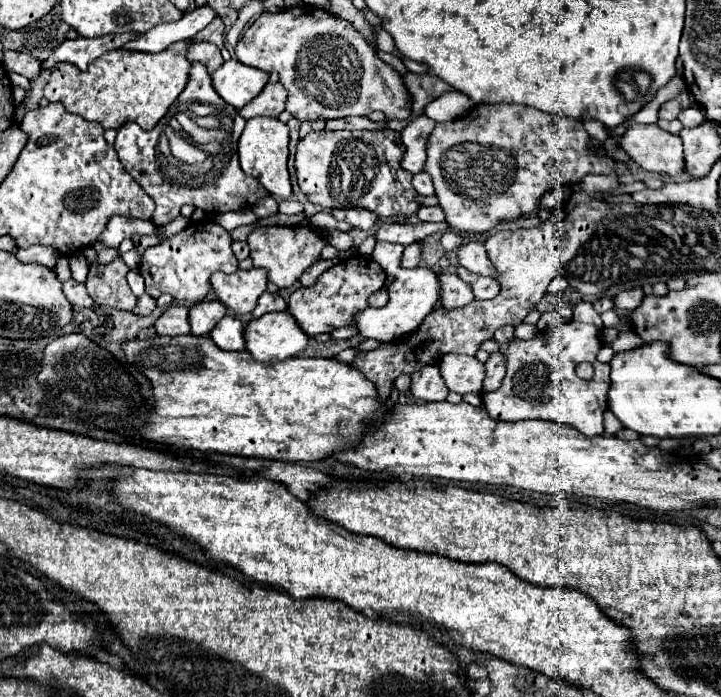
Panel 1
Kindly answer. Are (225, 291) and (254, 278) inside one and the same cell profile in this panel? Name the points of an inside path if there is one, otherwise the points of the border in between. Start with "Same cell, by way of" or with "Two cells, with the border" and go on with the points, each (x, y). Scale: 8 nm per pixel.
Same cell, by way of (239, 294)

